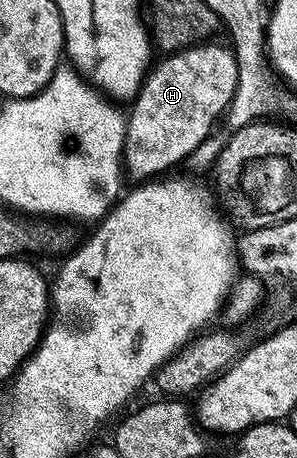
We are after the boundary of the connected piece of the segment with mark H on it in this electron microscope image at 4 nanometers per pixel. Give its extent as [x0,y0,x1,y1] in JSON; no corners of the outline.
[123,41,237,181]

